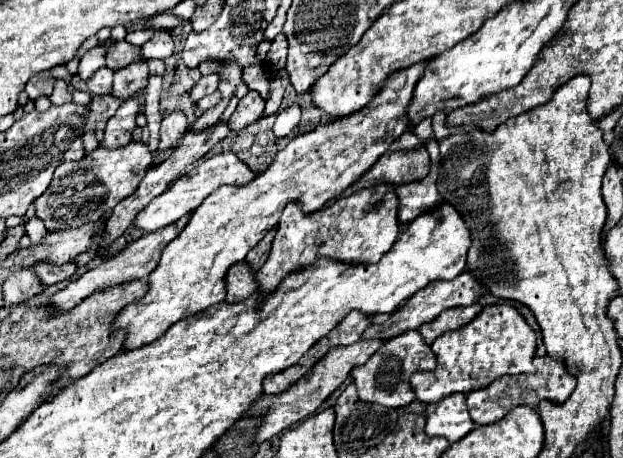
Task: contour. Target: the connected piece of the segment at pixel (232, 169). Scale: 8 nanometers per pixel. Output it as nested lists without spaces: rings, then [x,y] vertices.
[[[222,152],[216,156],[210,156],[196,164],[190,174],[182,174],[166,192],[162,192],[158,198],[154,198],[138,216],[136,216],[136,226],[142,228],[144,232],[154,232],[158,228],[164,228],[168,224],[174,224],[178,218],[182,218],[186,212],[194,212],[202,200],[212,194],[218,186],[232,184],[232,186],[242,186],[254,180],[256,174],[252,168],[248,168],[246,162],[242,162],[234,152]]]

